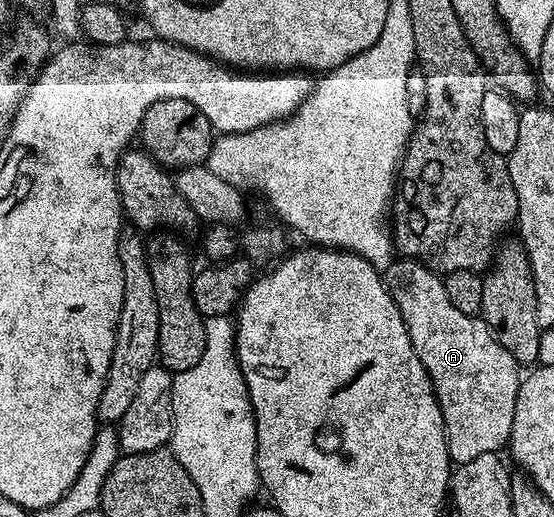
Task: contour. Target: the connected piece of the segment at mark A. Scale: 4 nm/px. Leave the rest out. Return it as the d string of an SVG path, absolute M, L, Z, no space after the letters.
M395 258L384 278L396 309L400 309L400 317L404 317L412 349L416 349L416 357L420 357L434 386L434 396L444 417L451 464L467 463L484 453L501 452L509 444L512 433L520 364L496 341L484 320L460 313L448 301L443 276L431 271L425 263Z

